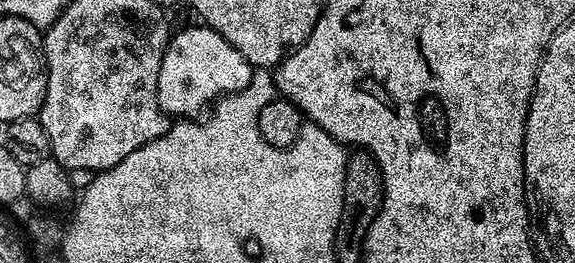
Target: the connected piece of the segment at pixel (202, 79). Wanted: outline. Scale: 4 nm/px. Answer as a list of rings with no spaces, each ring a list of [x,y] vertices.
[[[203,25],[188,27],[167,42],[158,76],[158,102],[162,112],[173,117],[196,117],[207,107],[228,93],[235,93],[250,85],[253,66],[214,29]]]

